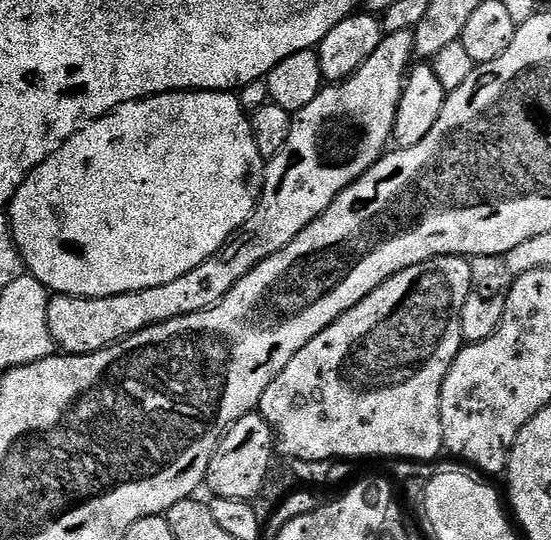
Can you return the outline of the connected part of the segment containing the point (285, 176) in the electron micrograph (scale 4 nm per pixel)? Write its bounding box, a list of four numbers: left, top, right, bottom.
[48,30,413,355]

